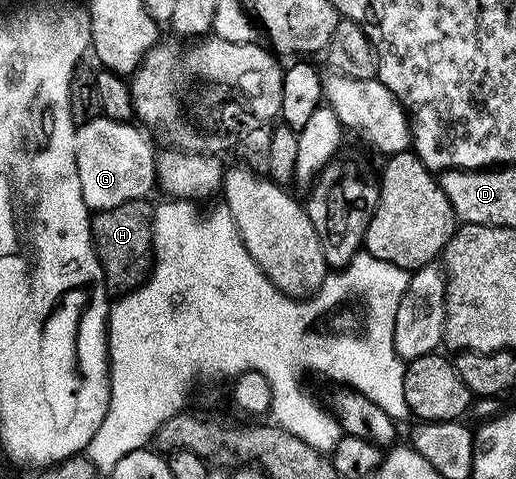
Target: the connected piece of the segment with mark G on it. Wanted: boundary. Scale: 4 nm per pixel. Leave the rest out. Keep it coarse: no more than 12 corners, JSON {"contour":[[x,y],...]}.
{"contour":[[103,116],[76,132],[89,211],[147,199],[157,151]]}

